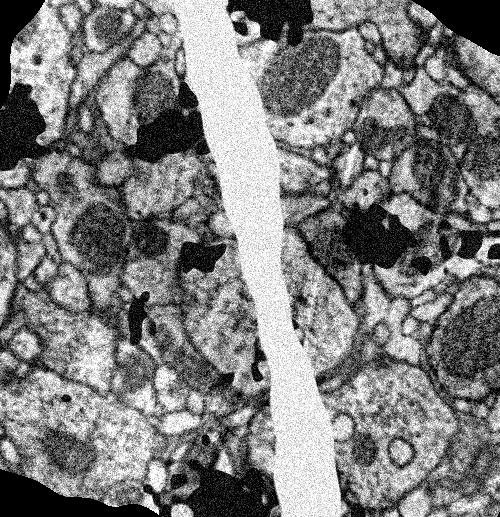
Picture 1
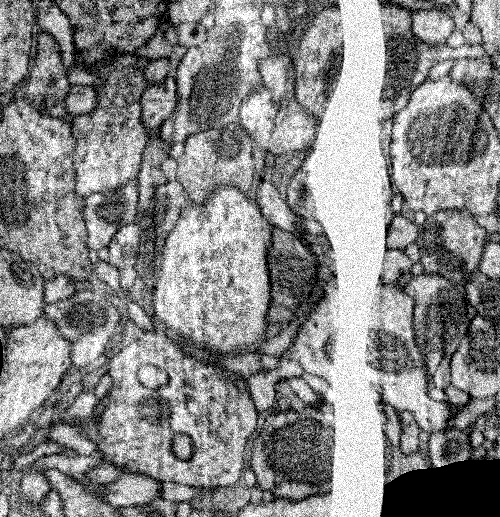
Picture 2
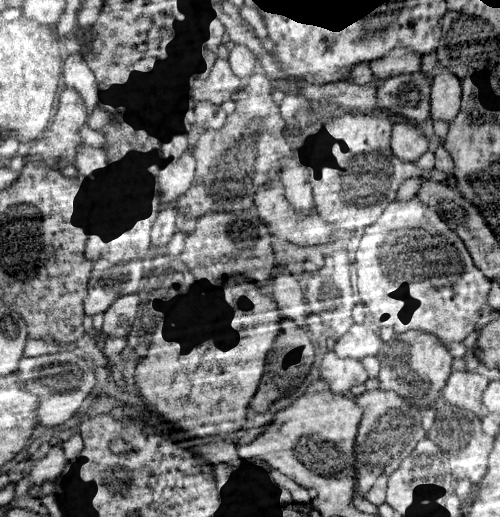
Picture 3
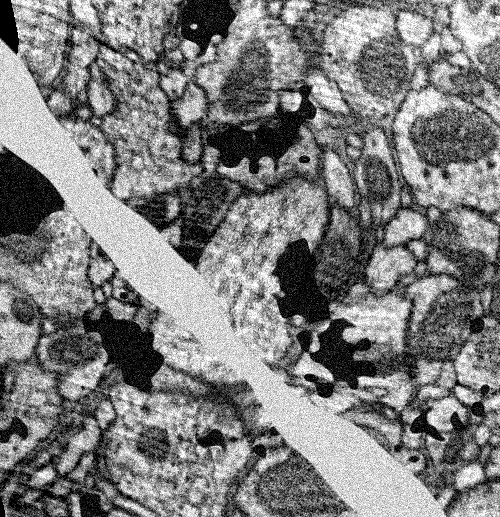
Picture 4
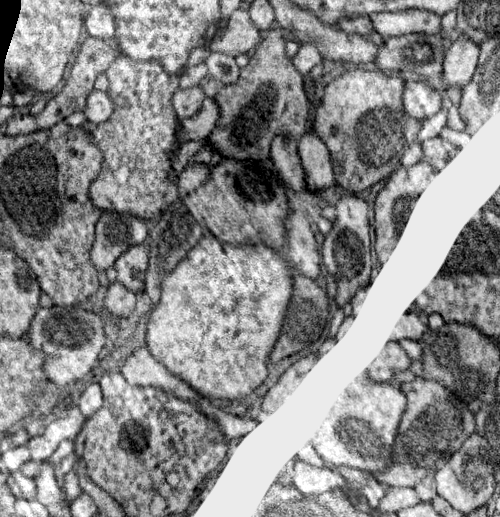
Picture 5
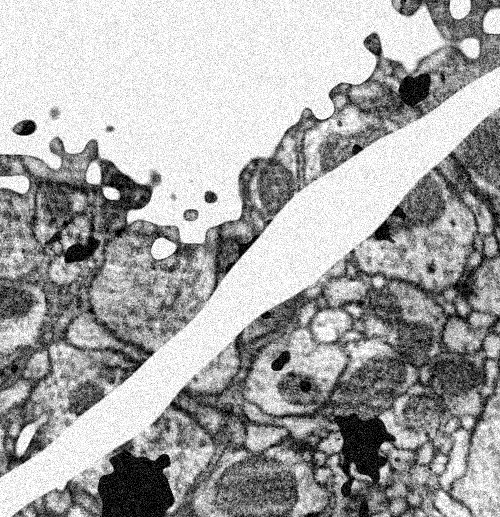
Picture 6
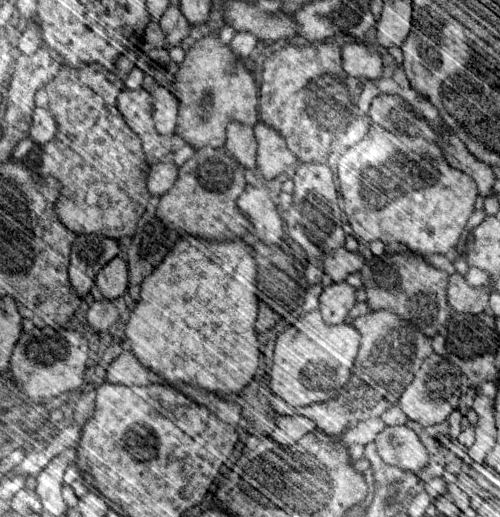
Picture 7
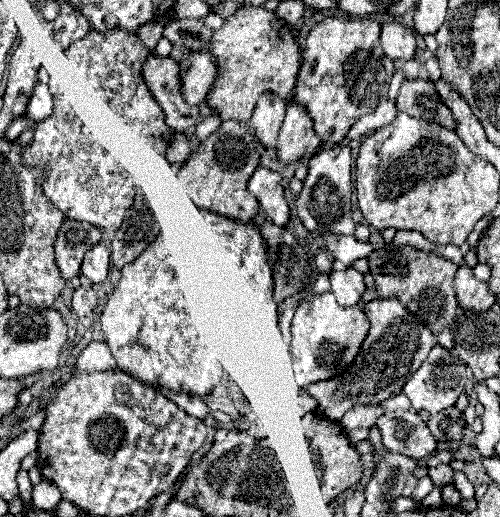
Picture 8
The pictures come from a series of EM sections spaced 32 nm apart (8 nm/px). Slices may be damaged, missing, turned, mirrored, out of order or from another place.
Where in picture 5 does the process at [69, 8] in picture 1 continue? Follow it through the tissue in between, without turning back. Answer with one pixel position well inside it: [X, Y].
[396, 24]

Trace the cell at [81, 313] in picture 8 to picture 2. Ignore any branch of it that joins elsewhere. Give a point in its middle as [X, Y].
[127, 277]

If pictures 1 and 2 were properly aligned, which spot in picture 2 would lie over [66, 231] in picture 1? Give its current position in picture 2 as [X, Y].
[197, 62]

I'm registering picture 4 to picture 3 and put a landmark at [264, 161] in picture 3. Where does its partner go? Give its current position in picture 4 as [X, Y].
[276, 70]

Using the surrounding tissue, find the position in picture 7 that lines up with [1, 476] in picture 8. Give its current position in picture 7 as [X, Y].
[45, 489]

